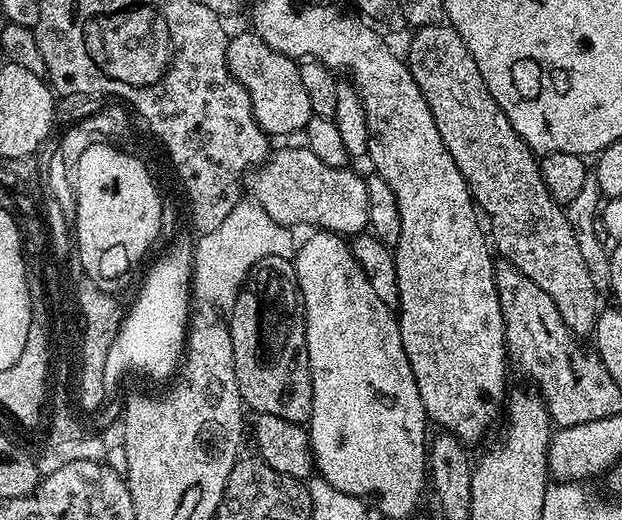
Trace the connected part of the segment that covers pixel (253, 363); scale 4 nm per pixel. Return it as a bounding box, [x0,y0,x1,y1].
[229,255,313,424]

